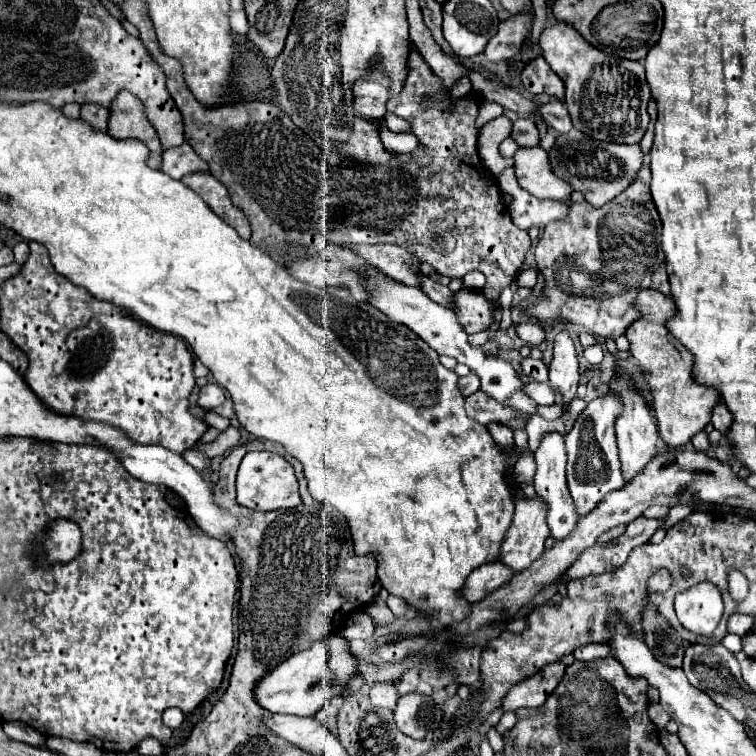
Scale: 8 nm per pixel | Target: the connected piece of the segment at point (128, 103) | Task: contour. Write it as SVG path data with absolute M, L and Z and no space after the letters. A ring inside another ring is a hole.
M128 90L118 92L118 96L114 98L114 102L110 106L108 132L114 138L122 138L122 140L124 138L138 138L140 142L144 142L150 150L148 164L154 170L160 168L162 148L160 148L160 140L156 136L156 130L146 120L146 114L142 110L140 100L134 94L130 94Z

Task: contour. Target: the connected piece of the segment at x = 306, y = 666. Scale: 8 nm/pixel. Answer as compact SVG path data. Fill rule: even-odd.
M336 632L326 642L316 642L310 650L294 654L290 660L278 664L274 670L266 672L256 682L254 698L260 706L272 714L294 714L294 716L314 716L328 698L344 690L348 678L356 674L356 660L348 650L348 640Z

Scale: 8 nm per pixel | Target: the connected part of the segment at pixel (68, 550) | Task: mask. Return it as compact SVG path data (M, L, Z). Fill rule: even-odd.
M70 520L50 522L50 530L46 530L46 538L38 542L38 548L44 550L46 562L72 562L82 552L82 532Z

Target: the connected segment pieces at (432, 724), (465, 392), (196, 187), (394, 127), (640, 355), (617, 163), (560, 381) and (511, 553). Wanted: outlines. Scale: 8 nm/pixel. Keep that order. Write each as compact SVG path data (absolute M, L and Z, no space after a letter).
M418 692L400 696L394 720L398 730L414 740L424 740L428 734L440 730L444 722L440 706L430 696Z
M470 372L468 376L464 376L464 378L460 378L460 380L458 380L458 388L460 388L462 396L470 396L470 394L478 392L478 390L480 390L478 376L476 376L474 372Z
M194 172L182 180L188 188L192 188L206 204L208 208L218 214L224 222L228 222L236 232L244 238L250 240L250 222L244 216L242 210L238 210L228 196L228 190L222 182L218 182L212 174L206 172Z
M390 112L386 113L384 119L385 119L385 122L386 122L388 128L392 132L407 133L410 130L410 125L406 120L404 120L394 114L391 114Z
M644 288L636 294L634 306L640 310L640 318L626 330L630 354L638 360L638 368L648 376L652 394L650 412L656 418L658 432L666 446L676 450L688 444L692 436L710 422L710 410L718 402L718 392L708 386L698 386L692 380L692 354L666 330L666 320L674 314L672 298L654 288Z
M576 128L566 134L556 134L556 144L550 148L548 158L554 174L570 184L572 190L582 192L586 202L590 202L594 208L608 204L622 190L626 190L626 186L630 186L638 170L644 166L644 152L640 144L598 142Z
M562 330L554 340L554 360L550 364L550 386L556 388L564 400L564 410L576 396L578 388L578 356L574 350L574 342L568 332Z
M522 498L516 502L514 522L504 536L498 560L518 574L540 558L548 536L550 530L542 498Z

